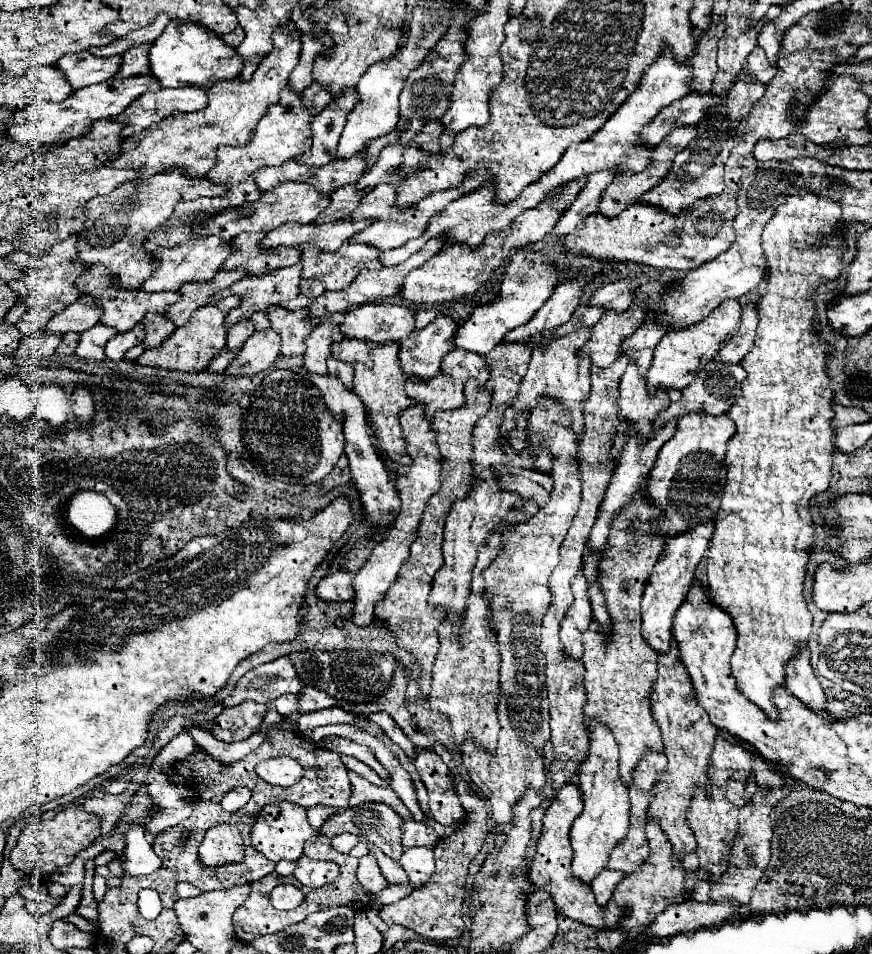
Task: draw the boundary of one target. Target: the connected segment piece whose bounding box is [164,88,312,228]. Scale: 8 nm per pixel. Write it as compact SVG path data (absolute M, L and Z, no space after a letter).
M284 88L282 94L280 94L280 100L276 104L272 104L268 108L268 112L260 118L260 122L258 122L256 130L252 132L248 144L238 146L238 148L220 146L220 150L216 154L216 164L206 174L206 178L210 182L230 186L228 192L224 196L216 196L216 198L198 198L198 200L192 200L192 202L178 204L172 218L166 222L164 228L198 226L198 224L202 224L206 220L204 212L224 212L228 208L238 208L238 206L246 206L246 204L256 202L256 198L260 198L260 190L258 190L256 182L252 180L252 172L256 172L256 170L260 170L264 166L280 166L286 160L310 150L310 146L312 146L310 122L312 122L312 116L302 106L300 96L296 96L288 88Z

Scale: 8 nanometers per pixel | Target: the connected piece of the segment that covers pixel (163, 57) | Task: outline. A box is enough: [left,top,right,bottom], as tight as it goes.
[150,20,242,90]

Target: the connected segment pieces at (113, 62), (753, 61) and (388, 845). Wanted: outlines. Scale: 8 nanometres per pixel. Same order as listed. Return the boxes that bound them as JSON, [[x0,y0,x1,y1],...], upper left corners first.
[[56,52,120,90],[744,46,778,84],[318,804,404,860]]

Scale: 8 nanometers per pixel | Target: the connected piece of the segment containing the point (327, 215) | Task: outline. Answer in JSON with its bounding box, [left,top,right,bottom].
[314,184,366,224]

